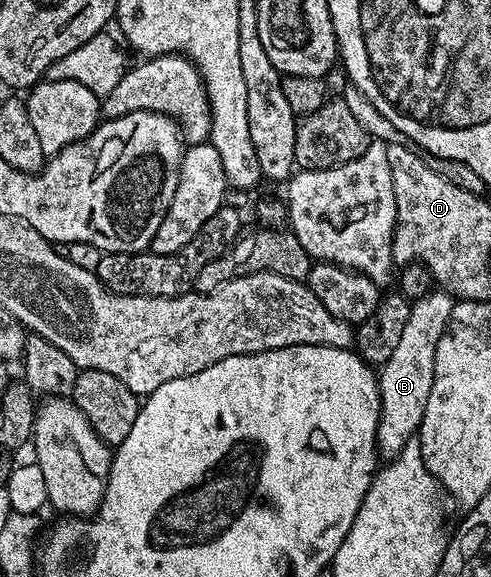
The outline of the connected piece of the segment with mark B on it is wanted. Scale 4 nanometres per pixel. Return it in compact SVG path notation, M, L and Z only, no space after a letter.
M442 288L432 289L431 293L426 294L421 300L411 303L411 311L409 312L409 320L405 320L405 329L401 332L401 337L397 344L397 349L394 350L393 356L389 356L389 360L378 371L377 377L379 379L379 423L377 424L377 440L375 445L384 459L390 460L397 456L397 452L401 452L401 448L405 448L405 444L409 444L409 440L416 437L419 433L419 425L425 416L425 404L429 400L429 388L433 388L433 360L437 356L437 344L441 340L441 336L447 331L447 325L451 323L451 313L455 307L456 299L448 294Z

